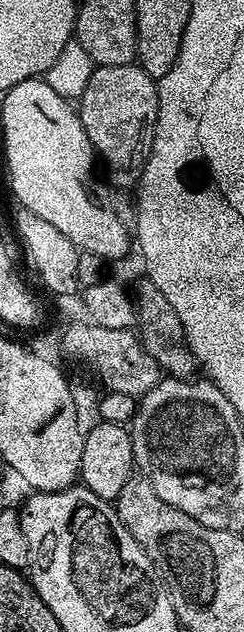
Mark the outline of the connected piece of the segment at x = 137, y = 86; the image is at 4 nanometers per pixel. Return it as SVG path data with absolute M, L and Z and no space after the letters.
M132 64L129 66L95 66L91 71L89 76L89 84L85 84L85 92L77 100L77 109L79 111L79 119L81 124L85 128L85 132L89 136L91 141L91 147L95 150L98 161L101 163L102 169L103 166L107 169L107 178L106 181L112 182L115 185L115 188L127 188L123 186L131 186L131 188L138 187L139 177L143 174L143 167L148 165L153 158L153 147L155 145L155 139L157 137L157 131L155 131L155 125L159 122L159 90L157 87L156 79L151 78L145 73L138 64Z

